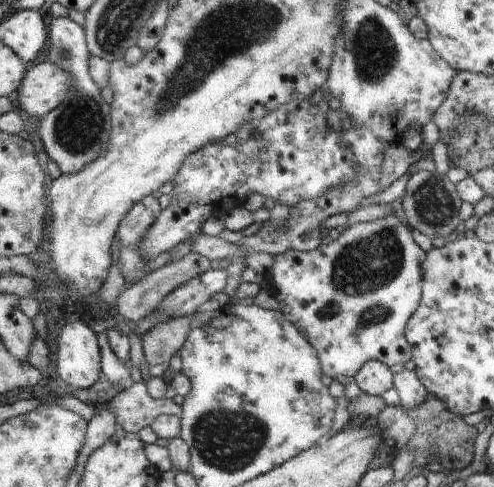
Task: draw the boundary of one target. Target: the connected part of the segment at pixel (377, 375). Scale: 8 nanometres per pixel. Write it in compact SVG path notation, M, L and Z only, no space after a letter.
M376 360L365 363L354 378L359 390L371 396L382 396L385 391L394 387L391 369Z

